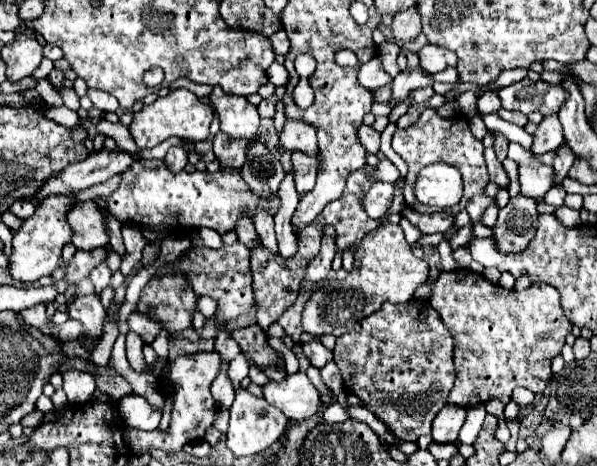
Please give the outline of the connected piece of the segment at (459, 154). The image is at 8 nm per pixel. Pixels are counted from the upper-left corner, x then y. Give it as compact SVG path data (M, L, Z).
M426 108L420 118L404 128L404 130L396 130L394 132L394 138L392 138L392 148L396 154L400 154L406 164L408 164L408 176L406 176L406 186L404 186L404 200L410 208L418 210L420 214L434 214L434 212L441 212L440 208L434 208L434 206L426 206L422 202L418 202L416 194L414 194L414 184L416 184L416 178L420 174L420 170L424 166L430 166L434 162L446 162L450 166L456 166L462 174L462 182L464 182L464 194L462 194L462 200L457 205L449 208L450 214L455 216L460 210L464 210L466 202L474 196L474 194L484 194L484 188L486 184L490 182L488 180L488 172L486 172L486 164L484 164L484 156L482 156L482 142L476 140L470 132L470 126L466 122L466 118L442 118L438 114L436 108Z

